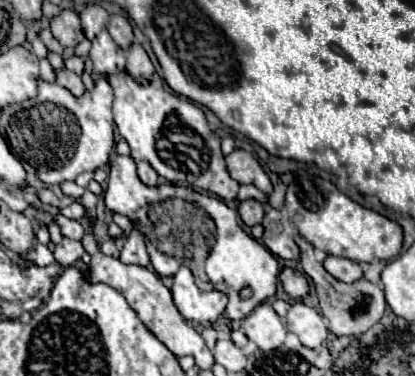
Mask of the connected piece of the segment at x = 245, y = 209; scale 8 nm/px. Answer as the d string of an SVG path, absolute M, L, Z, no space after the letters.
M247 199L247 201L241 201L241 205L239 205L239 215L241 215L241 219L243 219L245 225L253 227L253 225L257 225L257 223L263 221L263 217L265 217L265 207L263 207L263 203L259 203L259 201L255 201L255 199Z

